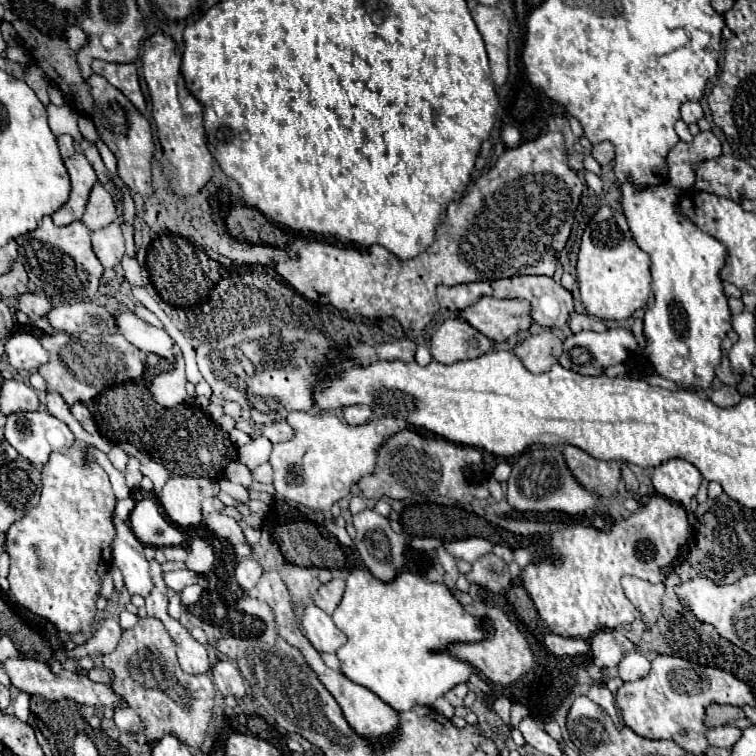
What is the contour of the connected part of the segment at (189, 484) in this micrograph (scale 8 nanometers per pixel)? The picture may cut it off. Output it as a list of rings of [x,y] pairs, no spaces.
[[[171,477],[159,491],[159,503],[173,523],[179,527],[191,527],[201,523],[201,501],[215,497],[219,483],[213,479]]]

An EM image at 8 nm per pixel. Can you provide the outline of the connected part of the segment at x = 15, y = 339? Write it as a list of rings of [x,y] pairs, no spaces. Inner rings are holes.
[[[19,333],[13,335],[7,345],[5,345],[9,363],[15,369],[25,369],[25,371],[35,371],[41,365],[45,365],[49,361],[49,353],[47,349],[43,349],[43,345],[29,333]]]

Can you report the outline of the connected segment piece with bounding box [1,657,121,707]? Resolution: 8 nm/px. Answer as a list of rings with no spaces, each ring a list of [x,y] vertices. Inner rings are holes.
[[[9,657],[1,663],[1,667],[5,669],[5,673],[9,675],[11,683],[19,689],[25,691],[29,695],[39,695],[47,701],[59,701],[59,699],[75,699],[81,705],[107,705],[107,707],[115,707],[121,703],[121,697],[113,693],[113,689],[109,685],[101,685],[101,683],[93,683],[89,681],[85,675],[75,673],[75,671],[67,671],[61,669],[59,673],[53,673],[51,667],[47,663],[41,661],[33,661],[33,659],[25,659],[25,657]]]

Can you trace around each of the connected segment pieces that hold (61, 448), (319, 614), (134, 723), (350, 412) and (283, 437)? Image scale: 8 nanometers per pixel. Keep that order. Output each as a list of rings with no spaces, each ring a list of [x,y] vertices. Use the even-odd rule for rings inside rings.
[[[27,411],[27,413],[9,415],[7,423],[5,423],[5,437],[17,449],[17,453],[23,459],[31,461],[37,469],[41,469],[49,461],[49,455],[53,451],[65,453],[75,443],[75,437],[69,431],[69,427],[63,421],[49,415],[47,411]]]
[[[307,605],[303,615],[303,633],[319,653],[335,653],[347,637],[339,633],[333,619],[317,605]]]
[[[125,703],[115,709],[113,719],[120,732],[127,733],[127,731],[139,731],[139,729],[141,729],[139,717],[137,717],[135,711],[133,711],[131,707],[127,707]]]
[[[353,405],[353,407],[345,407],[343,411],[343,419],[349,425],[365,425],[371,417],[373,417],[373,411],[367,405]]]
[[[277,421],[277,423],[271,423],[265,427],[265,437],[271,441],[271,443],[279,443],[279,441],[289,441],[295,431],[287,425],[287,421]]]

